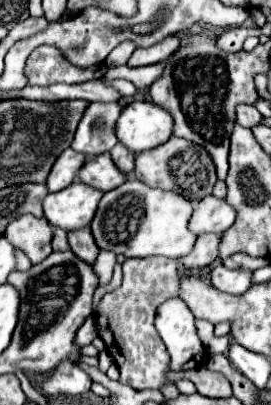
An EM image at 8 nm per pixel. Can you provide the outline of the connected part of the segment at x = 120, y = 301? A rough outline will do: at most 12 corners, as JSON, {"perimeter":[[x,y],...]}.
{"perimeter":[[126,259],[98,307],[98,333],[134,389],[160,389],[170,357],[160,303],[178,265]]}

